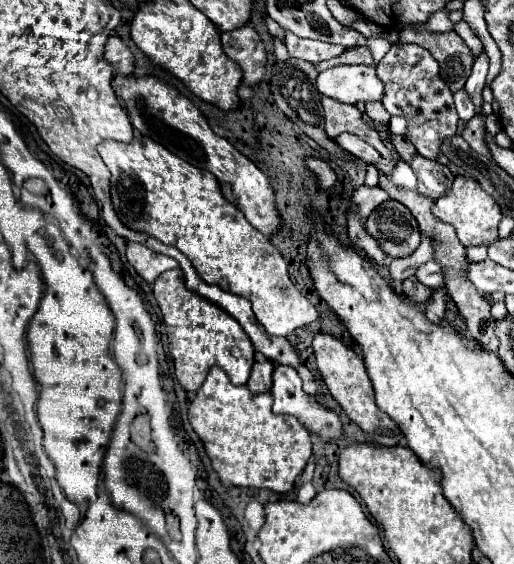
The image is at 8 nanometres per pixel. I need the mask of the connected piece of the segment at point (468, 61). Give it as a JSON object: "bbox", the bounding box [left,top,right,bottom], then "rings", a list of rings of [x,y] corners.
{"bbox":[400,28,474,94],"rings":[[[406,28],[400,32],[400,42],[412,42],[426,48],[440,64],[440,74],[444,76],[444,82],[452,94],[464,88],[468,72],[472,72],[474,56],[454,30],[446,34],[430,34],[424,30]]]}

